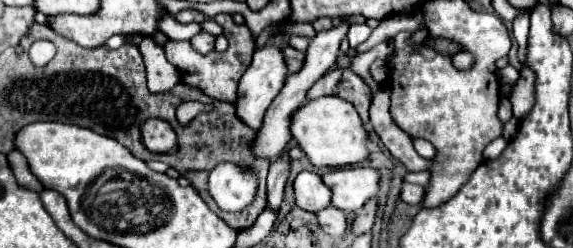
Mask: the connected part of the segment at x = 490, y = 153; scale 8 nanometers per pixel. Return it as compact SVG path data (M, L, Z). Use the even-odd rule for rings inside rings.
M503 137L491 141L491 143L485 147L485 151L483 151L485 155L483 155L483 157L485 157L485 159L497 159L497 157L503 153L503 149L507 147L507 143L509 143L509 141L503 139Z

